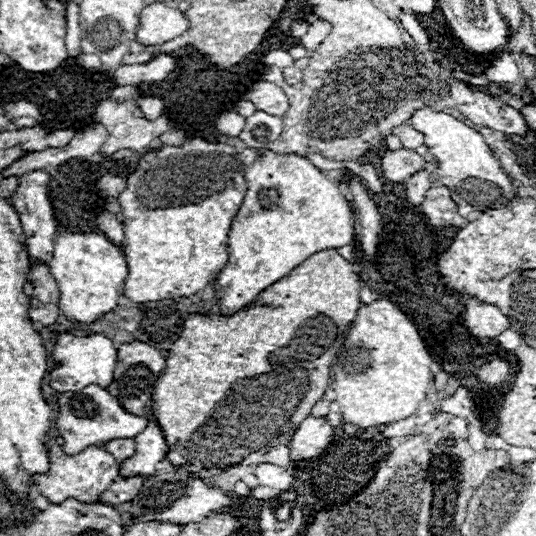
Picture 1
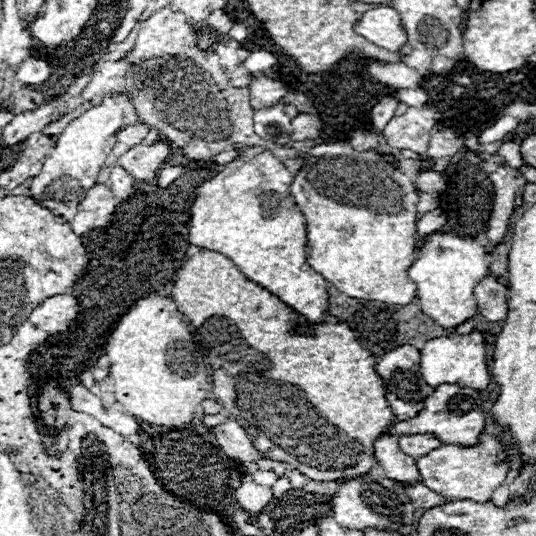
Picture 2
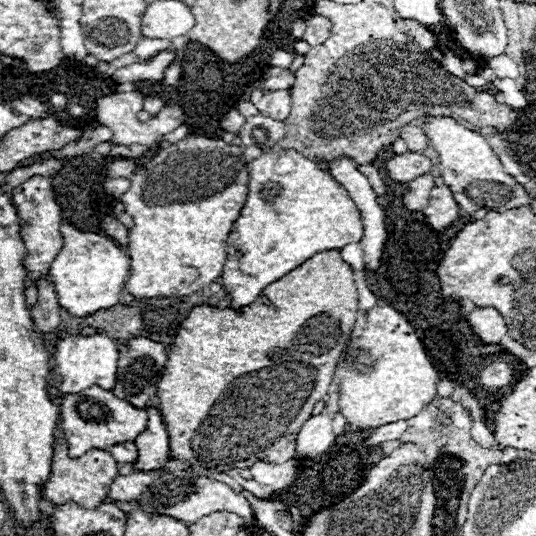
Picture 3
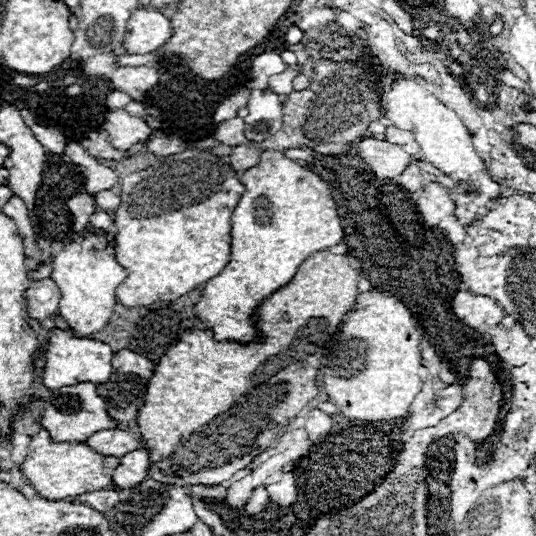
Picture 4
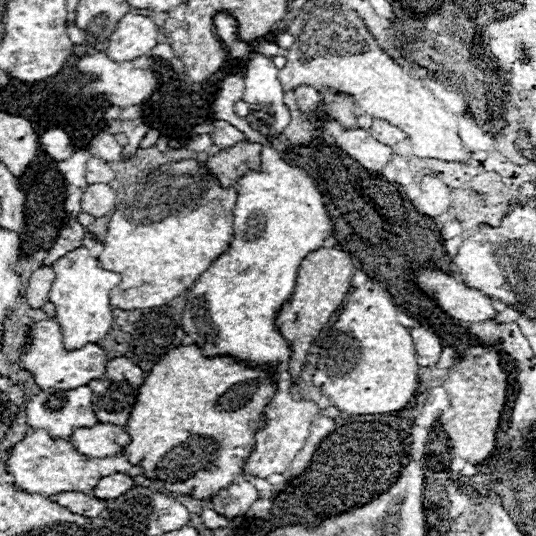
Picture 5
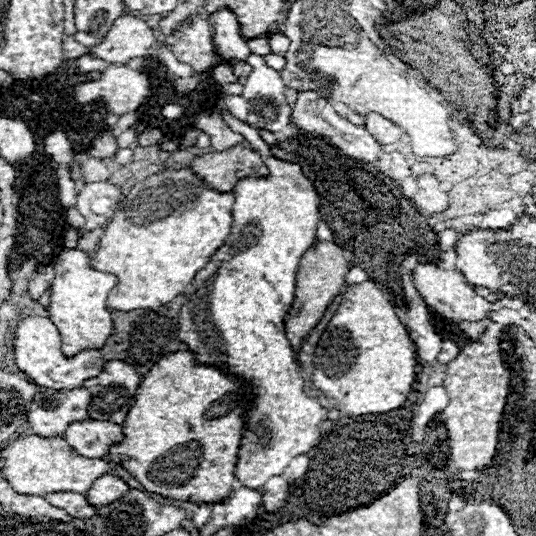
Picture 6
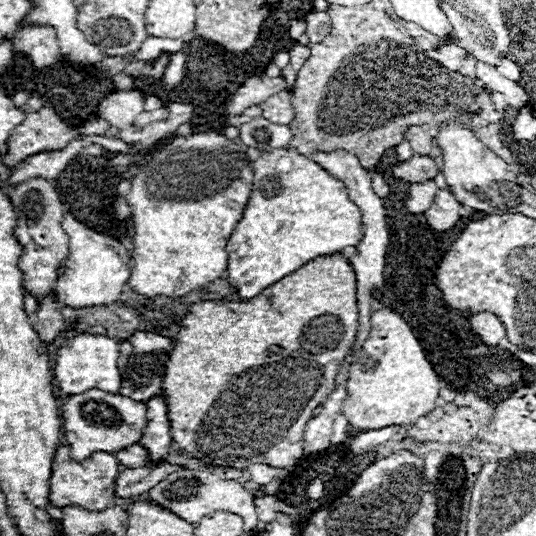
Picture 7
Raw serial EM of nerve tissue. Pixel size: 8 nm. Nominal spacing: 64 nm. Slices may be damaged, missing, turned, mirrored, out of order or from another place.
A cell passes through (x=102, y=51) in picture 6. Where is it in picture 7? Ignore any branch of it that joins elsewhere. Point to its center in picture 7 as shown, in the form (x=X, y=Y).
(x=172, y=15)

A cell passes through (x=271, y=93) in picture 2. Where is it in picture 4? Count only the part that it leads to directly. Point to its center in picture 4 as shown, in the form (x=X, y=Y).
(x=282, y=84)

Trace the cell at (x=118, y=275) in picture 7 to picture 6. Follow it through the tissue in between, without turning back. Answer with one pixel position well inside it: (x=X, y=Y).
(x=79, y=296)

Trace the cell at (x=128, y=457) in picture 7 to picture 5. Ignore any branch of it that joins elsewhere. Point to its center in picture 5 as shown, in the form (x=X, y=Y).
(x=105, y=440)

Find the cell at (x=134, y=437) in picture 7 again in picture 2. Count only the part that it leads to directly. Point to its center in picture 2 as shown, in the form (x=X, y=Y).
(x=455, y=417)

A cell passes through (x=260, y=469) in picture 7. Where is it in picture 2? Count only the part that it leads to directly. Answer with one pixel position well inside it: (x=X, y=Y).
(x=266, y=478)

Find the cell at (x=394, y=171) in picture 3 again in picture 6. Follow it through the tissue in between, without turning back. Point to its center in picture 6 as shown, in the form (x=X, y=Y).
(x=312, y=113)

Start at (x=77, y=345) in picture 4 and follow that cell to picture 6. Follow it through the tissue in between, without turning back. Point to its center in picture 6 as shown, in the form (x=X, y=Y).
(x=38, y=352)

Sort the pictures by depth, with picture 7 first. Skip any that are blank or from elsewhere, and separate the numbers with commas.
7, 3, 1, 2, 4, 5, 6

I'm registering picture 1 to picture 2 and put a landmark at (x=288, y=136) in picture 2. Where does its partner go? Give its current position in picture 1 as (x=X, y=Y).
(x=247, y=136)

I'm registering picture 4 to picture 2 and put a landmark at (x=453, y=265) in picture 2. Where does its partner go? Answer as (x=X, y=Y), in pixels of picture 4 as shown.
(x=82, y=265)

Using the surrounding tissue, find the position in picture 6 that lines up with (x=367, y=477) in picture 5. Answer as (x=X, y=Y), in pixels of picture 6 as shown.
(x=367, y=477)

